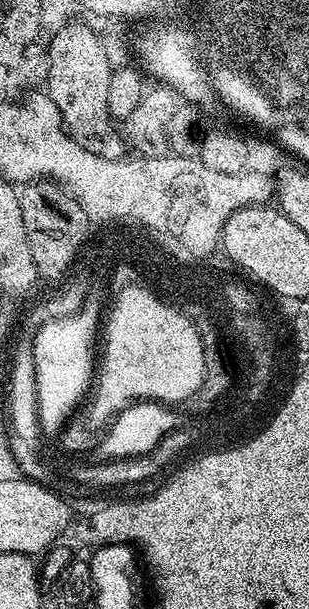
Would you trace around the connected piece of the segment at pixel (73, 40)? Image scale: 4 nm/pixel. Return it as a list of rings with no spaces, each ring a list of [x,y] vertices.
[[[68,22],[60,25],[49,44],[49,88],[47,95],[59,110],[68,136],[83,150],[112,160],[122,159],[125,144],[114,127],[109,112],[107,90],[111,83],[114,65],[107,54],[105,41],[97,36],[88,24]]]

